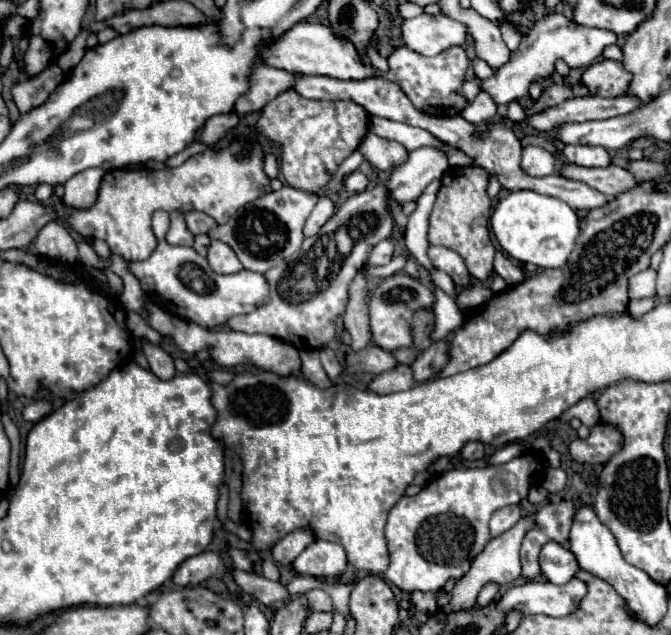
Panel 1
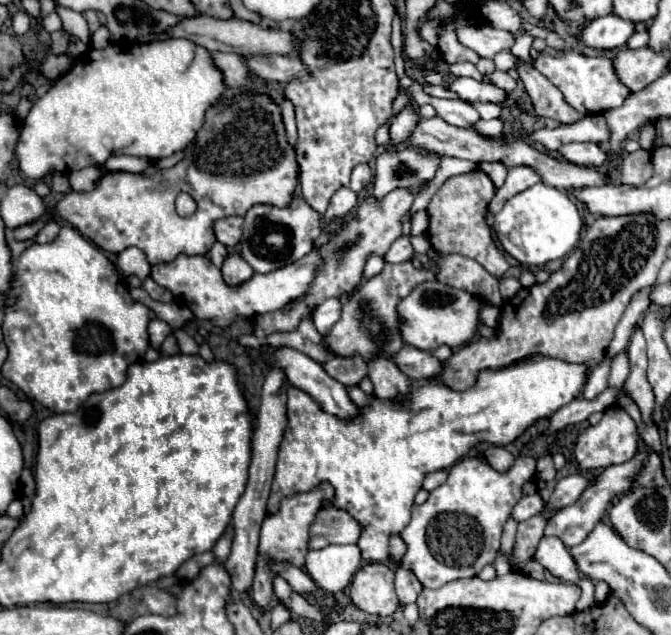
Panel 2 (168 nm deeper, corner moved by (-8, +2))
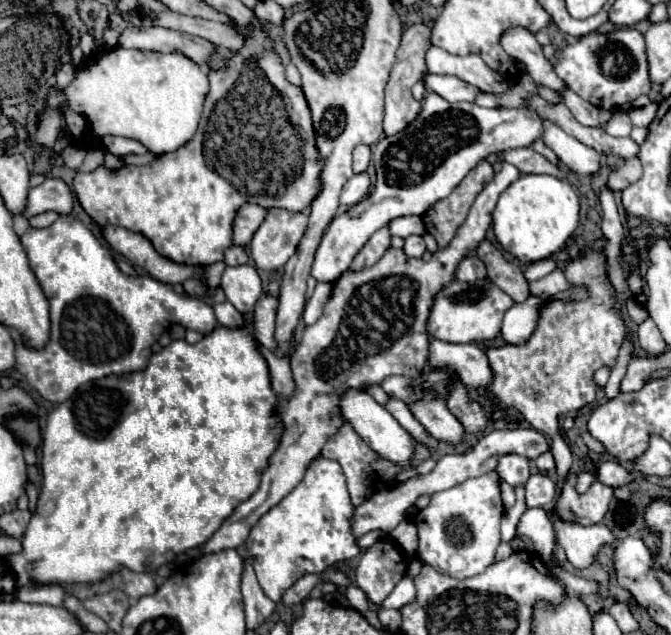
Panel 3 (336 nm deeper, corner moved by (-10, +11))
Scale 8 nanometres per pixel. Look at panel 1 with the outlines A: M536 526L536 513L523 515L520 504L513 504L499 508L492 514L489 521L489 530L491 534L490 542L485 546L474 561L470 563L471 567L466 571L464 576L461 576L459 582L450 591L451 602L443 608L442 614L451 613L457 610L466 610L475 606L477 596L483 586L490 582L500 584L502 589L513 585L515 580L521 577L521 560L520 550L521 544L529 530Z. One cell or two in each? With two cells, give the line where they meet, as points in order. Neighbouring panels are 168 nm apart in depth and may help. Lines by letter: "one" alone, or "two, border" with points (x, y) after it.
A: two, border (523, 515), (505, 531), (491, 538)

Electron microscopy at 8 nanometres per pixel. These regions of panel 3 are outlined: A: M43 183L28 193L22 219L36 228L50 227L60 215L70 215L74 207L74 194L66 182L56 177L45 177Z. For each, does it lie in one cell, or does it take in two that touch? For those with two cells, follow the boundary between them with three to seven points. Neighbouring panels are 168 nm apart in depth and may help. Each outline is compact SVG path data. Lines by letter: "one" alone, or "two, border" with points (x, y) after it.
A: two, border (59, 215), (53, 210), (47, 210), (35, 214), (27, 221)

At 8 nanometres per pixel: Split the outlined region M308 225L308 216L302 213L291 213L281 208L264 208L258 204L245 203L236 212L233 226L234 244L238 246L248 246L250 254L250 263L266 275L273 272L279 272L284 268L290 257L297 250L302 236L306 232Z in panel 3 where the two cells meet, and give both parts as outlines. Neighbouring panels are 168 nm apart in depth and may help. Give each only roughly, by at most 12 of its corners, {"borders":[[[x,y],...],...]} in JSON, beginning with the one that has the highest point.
{"borders":[[[245,203],[236,212],[234,244],[249,246],[268,208]],[[268,208],[252,236],[250,263],[279,272],[297,250],[308,216]]]}

